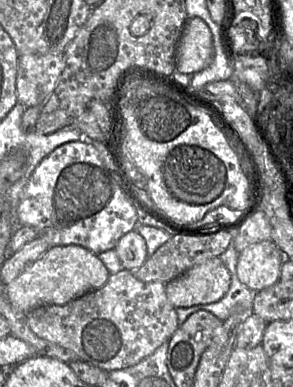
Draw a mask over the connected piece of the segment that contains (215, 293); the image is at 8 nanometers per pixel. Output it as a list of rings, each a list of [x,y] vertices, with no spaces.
[[[219,257],[210,258],[165,285],[174,308],[211,304],[224,297],[231,275]]]

